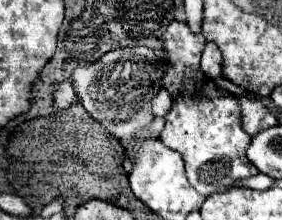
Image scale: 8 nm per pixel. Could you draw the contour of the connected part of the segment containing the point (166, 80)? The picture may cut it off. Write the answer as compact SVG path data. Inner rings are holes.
M176 19L170 21L166 31L162 33L162 53L160 53L160 59L164 63L162 87L172 95L172 107L164 117L166 123L164 123L164 129L158 135L158 139L166 147L170 147L182 155L182 159L186 163L188 181L194 185L194 189L198 193L208 197L216 189L230 187L234 181L257 175L259 171L246 159L246 141L252 141L252 137L246 135L246 131L242 129L242 113L238 113L238 99L234 95L230 95L228 91L220 89L212 79L208 79L200 71L200 55L202 55L204 45L206 45L206 39L202 35L192 33L184 21L176 21ZM186 69L192 69L192 73L194 73L192 79L184 79Z

